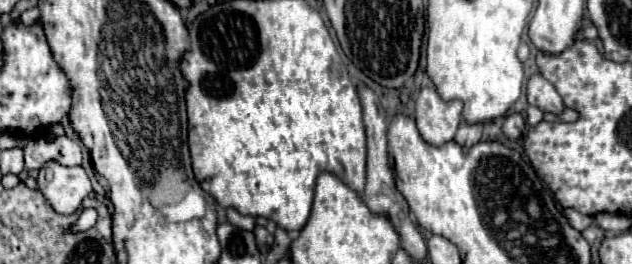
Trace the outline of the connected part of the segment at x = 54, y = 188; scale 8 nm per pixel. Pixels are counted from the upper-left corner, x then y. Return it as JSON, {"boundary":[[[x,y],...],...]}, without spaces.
{"boundary":[[[47,162],[39,170],[37,182],[41,194],[57,214],[73,214],[81,206],[81,200],[93,192],[91,180],[81,166],[67,168]]]}

